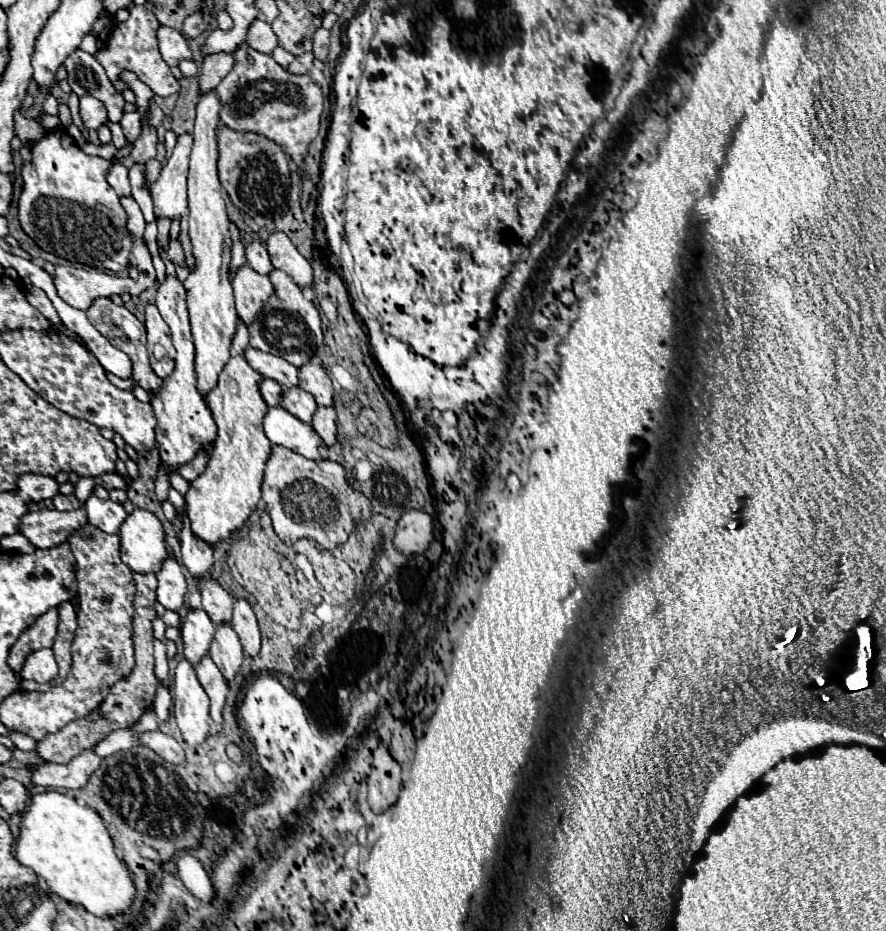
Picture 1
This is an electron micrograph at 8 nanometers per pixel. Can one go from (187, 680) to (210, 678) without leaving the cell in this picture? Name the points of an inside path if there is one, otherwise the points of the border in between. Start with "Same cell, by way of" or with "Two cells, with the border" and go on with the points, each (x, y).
Two cells, with the border (196, 666), (196, 674), (199, 678), (200, 686), (203, 686), (205, 693), (207, 693), (208, 698), (210, 699), (210, 714), (212, 720)

